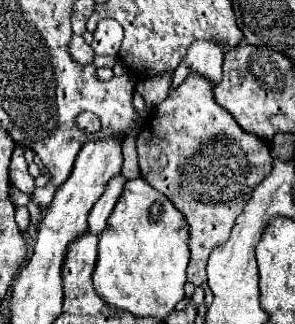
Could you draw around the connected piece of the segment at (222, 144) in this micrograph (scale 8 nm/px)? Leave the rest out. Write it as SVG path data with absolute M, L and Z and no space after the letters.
M191 73L153 109L137 135L141 177L167 195L189 223L191 261L187 281L195 287L207 281L205 265L211 249L227 241L251 191L271 171L273 163L269 145L257 135L243 131L237 121L217 105L211 87L205 77Z

